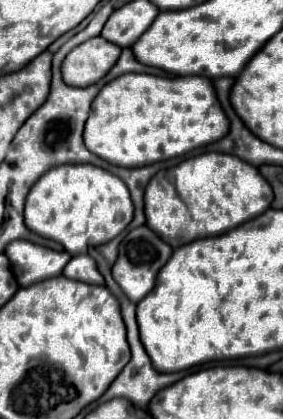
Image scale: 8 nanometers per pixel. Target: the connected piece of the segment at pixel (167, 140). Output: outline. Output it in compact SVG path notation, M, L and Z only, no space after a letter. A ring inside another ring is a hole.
M126 73L106 83L92 101L84 141L88 151L120 167L142 167L220 141L230 129L208 77Z

